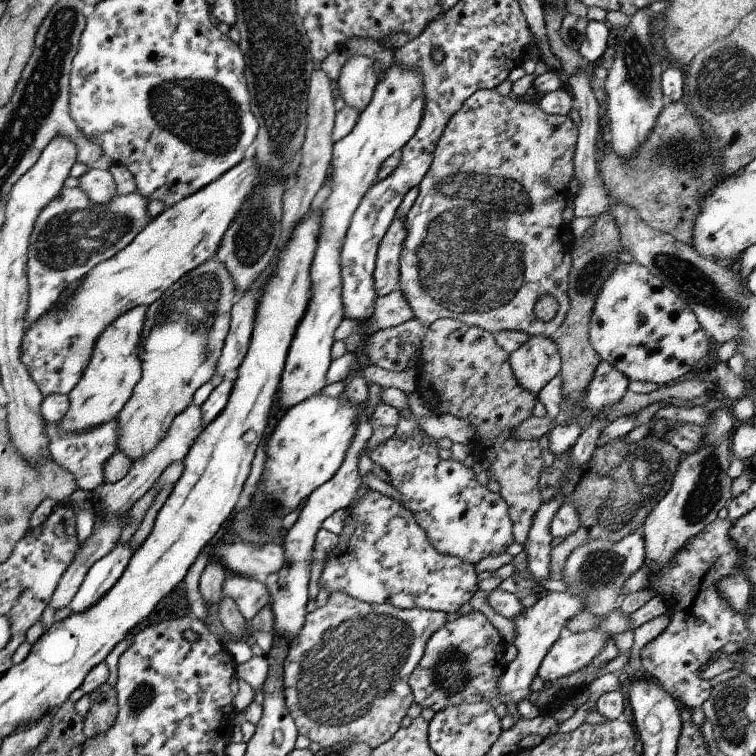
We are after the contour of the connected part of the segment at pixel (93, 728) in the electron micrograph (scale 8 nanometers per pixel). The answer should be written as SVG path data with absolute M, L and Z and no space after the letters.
M104 682L89 692L92 706L83 720L83 731L86 738L108 730L116 720L118 705L115 687Z

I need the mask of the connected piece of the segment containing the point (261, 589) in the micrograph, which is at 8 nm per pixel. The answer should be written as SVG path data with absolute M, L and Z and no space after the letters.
M229 573L222 583L223 597L232 597L246 620L252 621L272 601L265 583L253 578Z

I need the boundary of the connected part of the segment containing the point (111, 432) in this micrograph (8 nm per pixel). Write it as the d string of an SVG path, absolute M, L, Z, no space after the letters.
M117 420L100 425L82 433L68 433L57 428L57 424L47 424L50 458L62 468L70 471L77 479L77 488L88 492L104 483L104 463L117 452Z

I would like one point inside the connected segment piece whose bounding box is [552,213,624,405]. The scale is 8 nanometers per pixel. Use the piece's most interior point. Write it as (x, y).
(593, 258)

